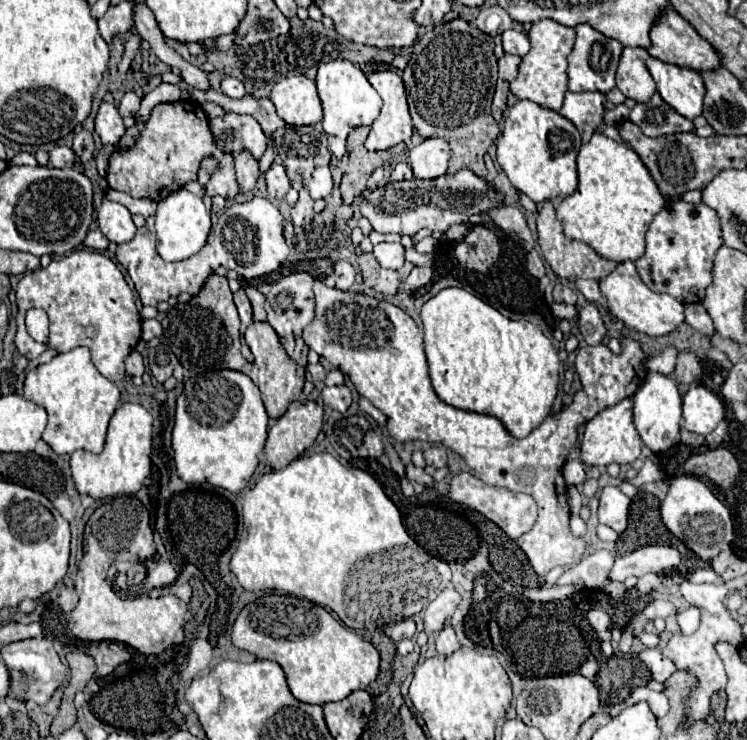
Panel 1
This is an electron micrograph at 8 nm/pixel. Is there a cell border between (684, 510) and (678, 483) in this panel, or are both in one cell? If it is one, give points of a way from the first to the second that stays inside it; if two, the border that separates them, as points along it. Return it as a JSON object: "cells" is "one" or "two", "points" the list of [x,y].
{"cells":"one","points":[[688,500]]}

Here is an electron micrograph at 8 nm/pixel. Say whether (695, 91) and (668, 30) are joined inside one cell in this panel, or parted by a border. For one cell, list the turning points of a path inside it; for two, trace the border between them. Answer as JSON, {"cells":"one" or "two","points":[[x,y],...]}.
{"cells":"two","points":[[650,56],[654,56],[669,64],[675,64],[675,66],[692,68],[695,72],[702,74]]}

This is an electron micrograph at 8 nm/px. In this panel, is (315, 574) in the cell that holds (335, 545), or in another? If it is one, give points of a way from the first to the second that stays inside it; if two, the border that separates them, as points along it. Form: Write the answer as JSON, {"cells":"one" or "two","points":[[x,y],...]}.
{"cells":"one","points":[[317,554]]}

